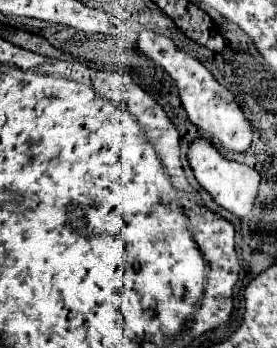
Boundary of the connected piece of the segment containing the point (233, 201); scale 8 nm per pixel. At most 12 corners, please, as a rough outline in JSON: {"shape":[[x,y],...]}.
{"shape":[[206,137],[192,139],[198,183],[220,207],[252,211],[260,175],[224,159]]}

